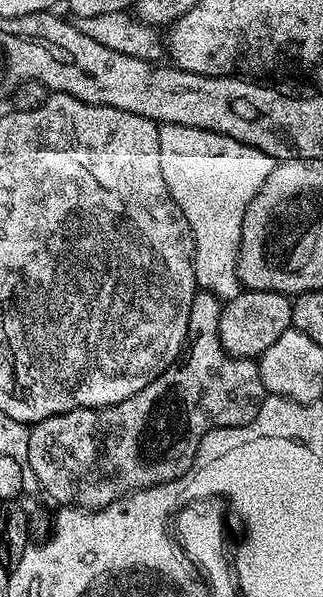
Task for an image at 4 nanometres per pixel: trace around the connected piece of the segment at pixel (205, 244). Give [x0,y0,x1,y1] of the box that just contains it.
[159,124,276,302]

